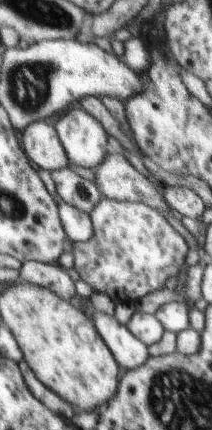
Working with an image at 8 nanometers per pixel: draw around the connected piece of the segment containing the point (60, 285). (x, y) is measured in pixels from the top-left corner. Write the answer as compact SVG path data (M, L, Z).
M27 261L23 264L21 272L25 282L48 288L65 300L74 300L78 296L74 278L61 266L40 261Z

